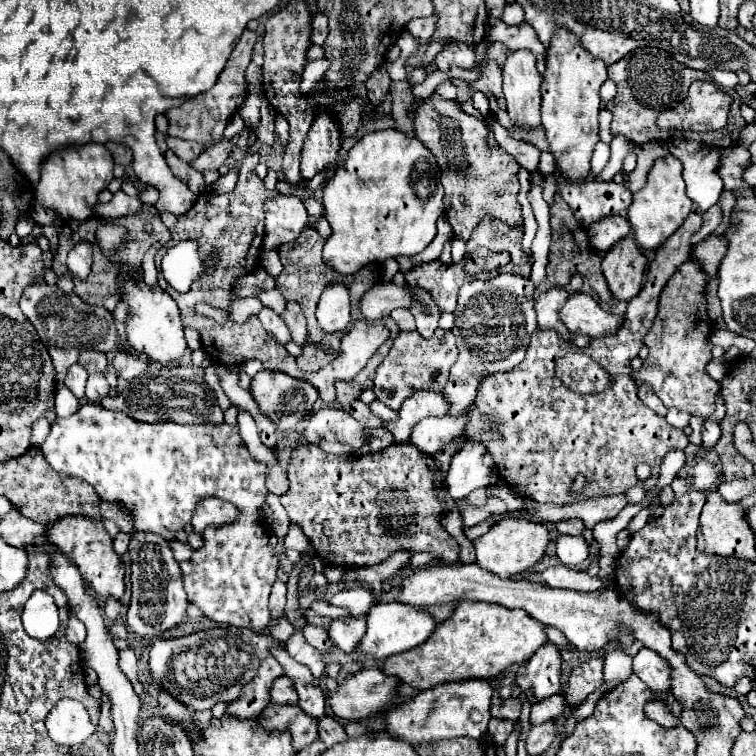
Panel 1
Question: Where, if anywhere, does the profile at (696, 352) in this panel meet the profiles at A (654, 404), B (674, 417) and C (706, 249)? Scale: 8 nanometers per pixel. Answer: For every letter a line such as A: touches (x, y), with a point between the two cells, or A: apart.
A: touches (654, 394)
B: touches (684, 410)
C: touches (706, 274)

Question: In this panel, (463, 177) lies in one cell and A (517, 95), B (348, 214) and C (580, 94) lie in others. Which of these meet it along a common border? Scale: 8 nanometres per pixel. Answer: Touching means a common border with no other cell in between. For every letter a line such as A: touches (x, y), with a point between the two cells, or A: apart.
A: apart
B: touches (439, 170)
C: apart

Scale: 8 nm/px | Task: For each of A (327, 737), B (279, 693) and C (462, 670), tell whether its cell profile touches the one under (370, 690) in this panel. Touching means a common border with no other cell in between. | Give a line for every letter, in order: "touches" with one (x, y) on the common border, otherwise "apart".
A: touches (334, 717)
B: apart
C: touches (391, 676)

